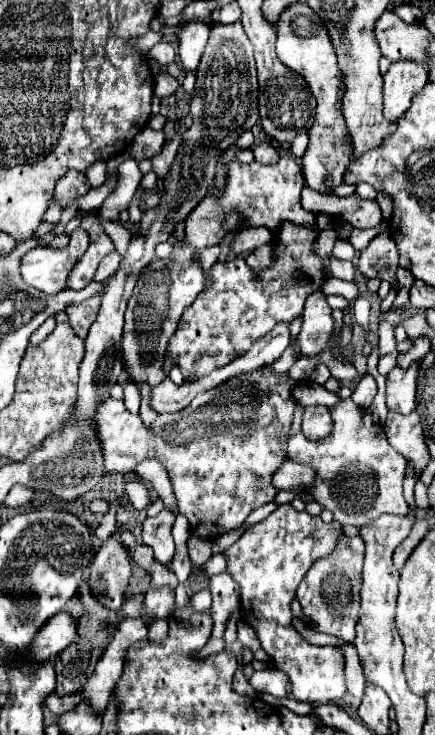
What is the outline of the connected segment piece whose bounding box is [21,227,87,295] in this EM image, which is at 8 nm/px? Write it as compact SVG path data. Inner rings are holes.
M79 227L71 233L69 249L53 251L49 247L33 249L21 259L21 279L25 285L55 295L65 289L67 273L83 257L87 249L87 233Z

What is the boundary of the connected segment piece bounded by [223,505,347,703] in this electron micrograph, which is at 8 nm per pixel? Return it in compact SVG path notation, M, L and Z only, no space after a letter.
M279 505L277 511L273 511L265 521L249 527L237 543L233 543L229 549L223 551L227 559L227 573L243 585L241 589L241 617L247 621L249 627L255 629L261 647L265 653L273 659L275 669L289 675L289 681L293 683L293 695L299 701L307 703L327 703L337 701L343 697L345 689L345 655L341 647L331 645L313 645L309 643L295 627L293 627L293 613L291 613L291 601L295 599L295 591L309 571L309 567L323 555L329 555L331 549L337 547L339 535L343 535L341 523L325 523L321 517L313 517L307 511L295 511L291 505Z

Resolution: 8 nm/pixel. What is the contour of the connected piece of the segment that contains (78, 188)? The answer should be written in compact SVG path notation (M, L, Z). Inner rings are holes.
M67 171L67 175L63 175L59 179L59 183L55 185L55 195L51 203L61 203L61 209L67 207L69 201L83 197L87 191L91 189L91 183L87 181L85 173L77 173L77 171Z

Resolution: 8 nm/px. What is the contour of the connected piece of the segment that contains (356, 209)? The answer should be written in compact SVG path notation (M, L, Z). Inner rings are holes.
M303 187L301 193L303 193L301 205L305 211L327 213L331 217L345 219L357 229L375 229L379 227L379 223L383 223L381 209L375 201L367 201L357 195L351 197L323 195L319 191L311 191L309 187Z

